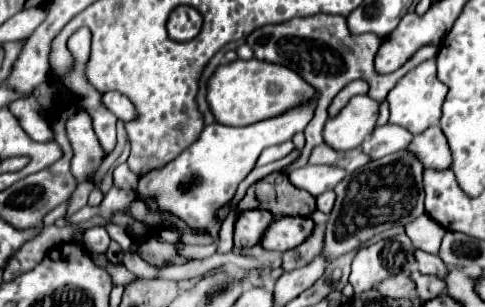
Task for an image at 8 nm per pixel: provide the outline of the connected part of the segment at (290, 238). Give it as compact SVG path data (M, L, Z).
M285 216L281 220L275 220L265 236L261 238L261 246L265 250L275 252L287 252L289 248L295 248L297 244L303 244L313 234L315 222L305 216Z

